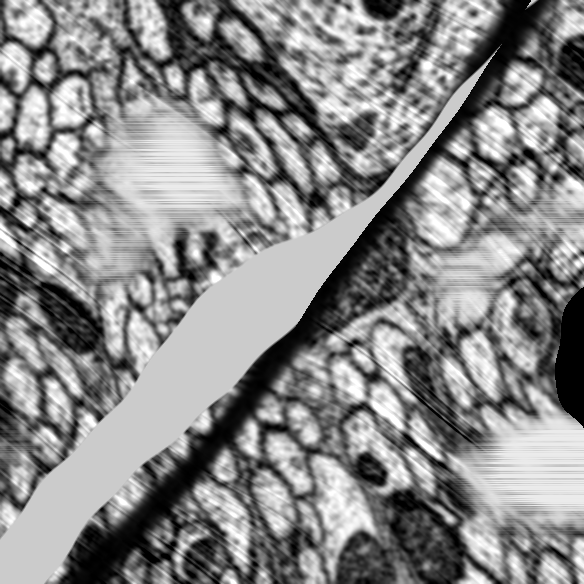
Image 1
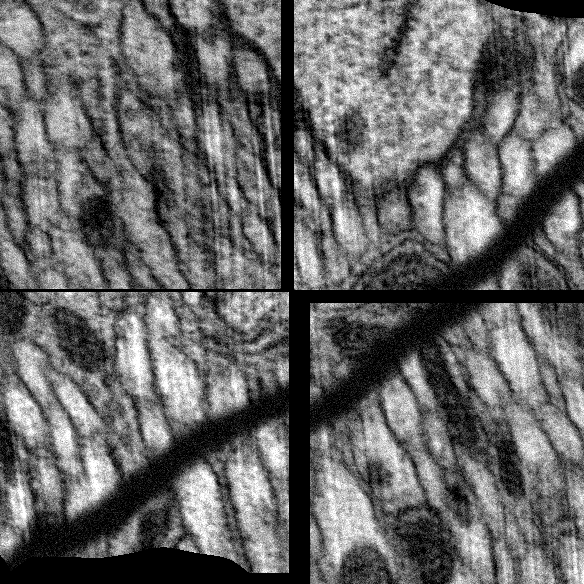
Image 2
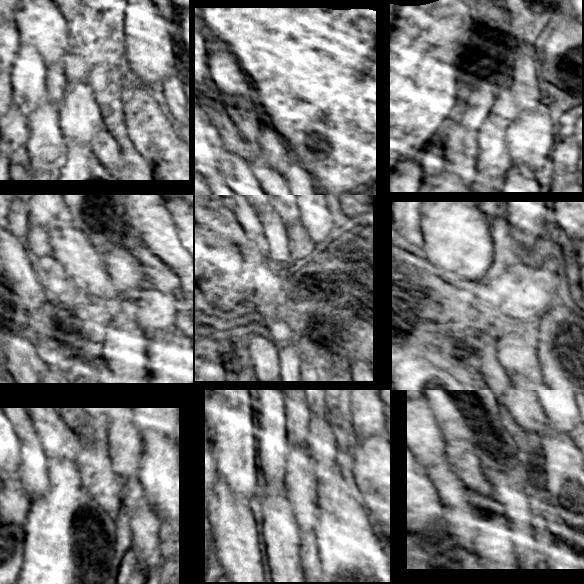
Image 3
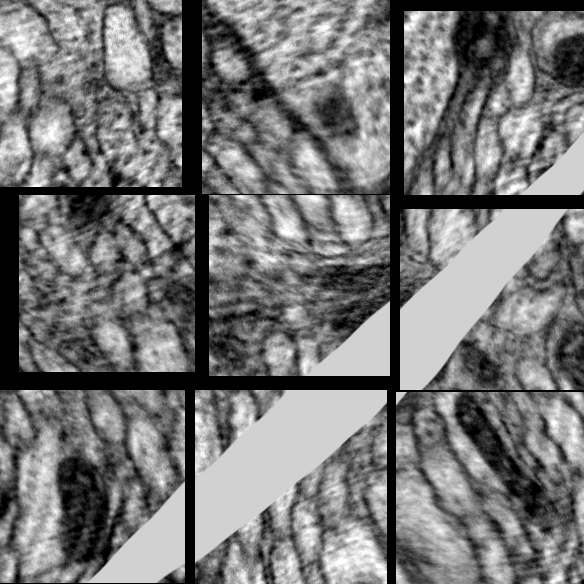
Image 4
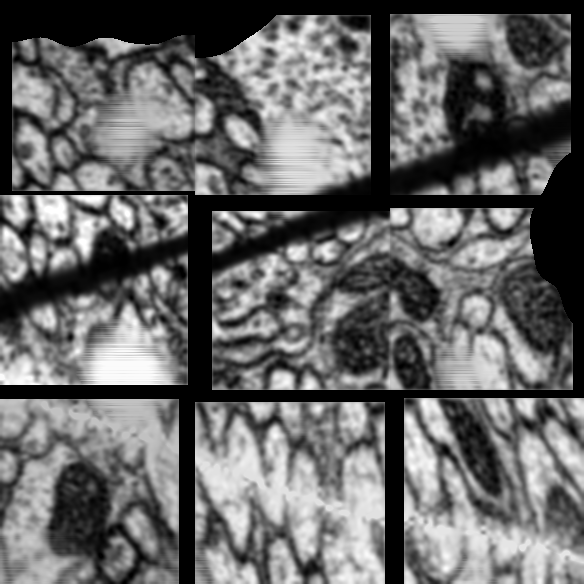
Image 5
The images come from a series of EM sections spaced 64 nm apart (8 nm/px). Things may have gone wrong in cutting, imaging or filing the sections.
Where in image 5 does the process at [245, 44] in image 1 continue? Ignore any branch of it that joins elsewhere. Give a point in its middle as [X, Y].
[243, 134]

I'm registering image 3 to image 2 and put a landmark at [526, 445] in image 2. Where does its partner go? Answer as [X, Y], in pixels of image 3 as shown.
[556, 450]

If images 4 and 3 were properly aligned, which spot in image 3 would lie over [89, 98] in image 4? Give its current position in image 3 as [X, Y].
[115, 99]

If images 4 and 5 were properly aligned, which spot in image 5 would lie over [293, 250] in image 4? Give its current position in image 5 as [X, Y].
[296, 262]

